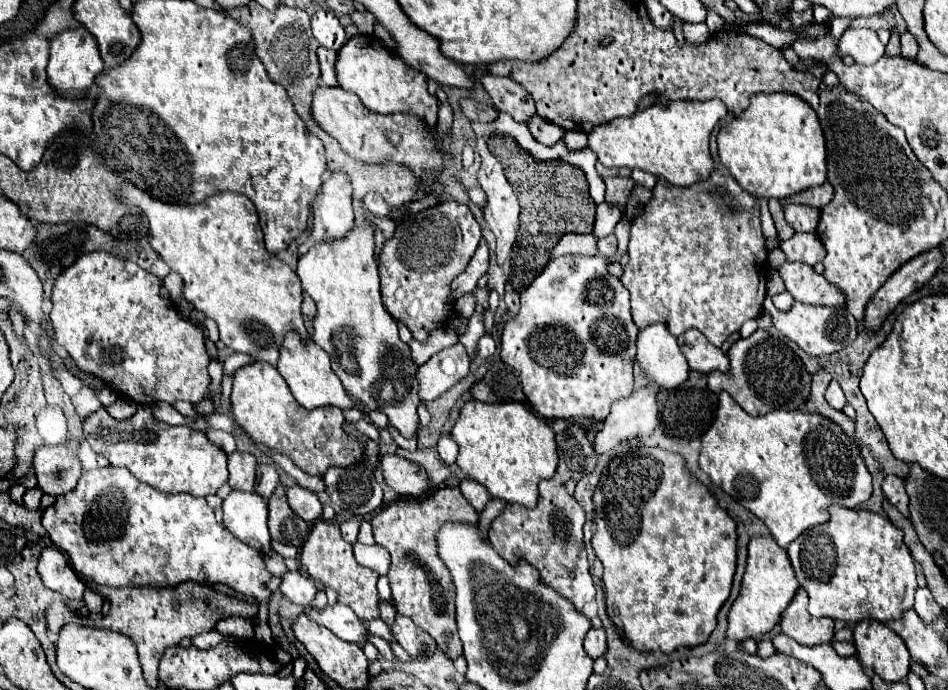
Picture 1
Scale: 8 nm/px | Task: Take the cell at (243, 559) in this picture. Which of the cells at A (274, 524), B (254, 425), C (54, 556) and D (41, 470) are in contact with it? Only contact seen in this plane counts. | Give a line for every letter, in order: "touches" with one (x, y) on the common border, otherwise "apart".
A: apart
B: apart
C: touches (68, 560)
D: touches (72, 488)

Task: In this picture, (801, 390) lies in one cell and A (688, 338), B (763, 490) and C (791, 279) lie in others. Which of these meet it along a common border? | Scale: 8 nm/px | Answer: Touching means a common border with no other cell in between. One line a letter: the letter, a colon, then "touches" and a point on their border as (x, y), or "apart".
A: touches (720, 370)
B: touches (759, 415)
C: apart

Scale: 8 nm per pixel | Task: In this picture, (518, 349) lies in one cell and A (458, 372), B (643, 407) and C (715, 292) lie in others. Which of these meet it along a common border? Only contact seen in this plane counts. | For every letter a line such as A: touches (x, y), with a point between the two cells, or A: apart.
A: apart
B: touches (614, 402)
C: touches (630, 303)

